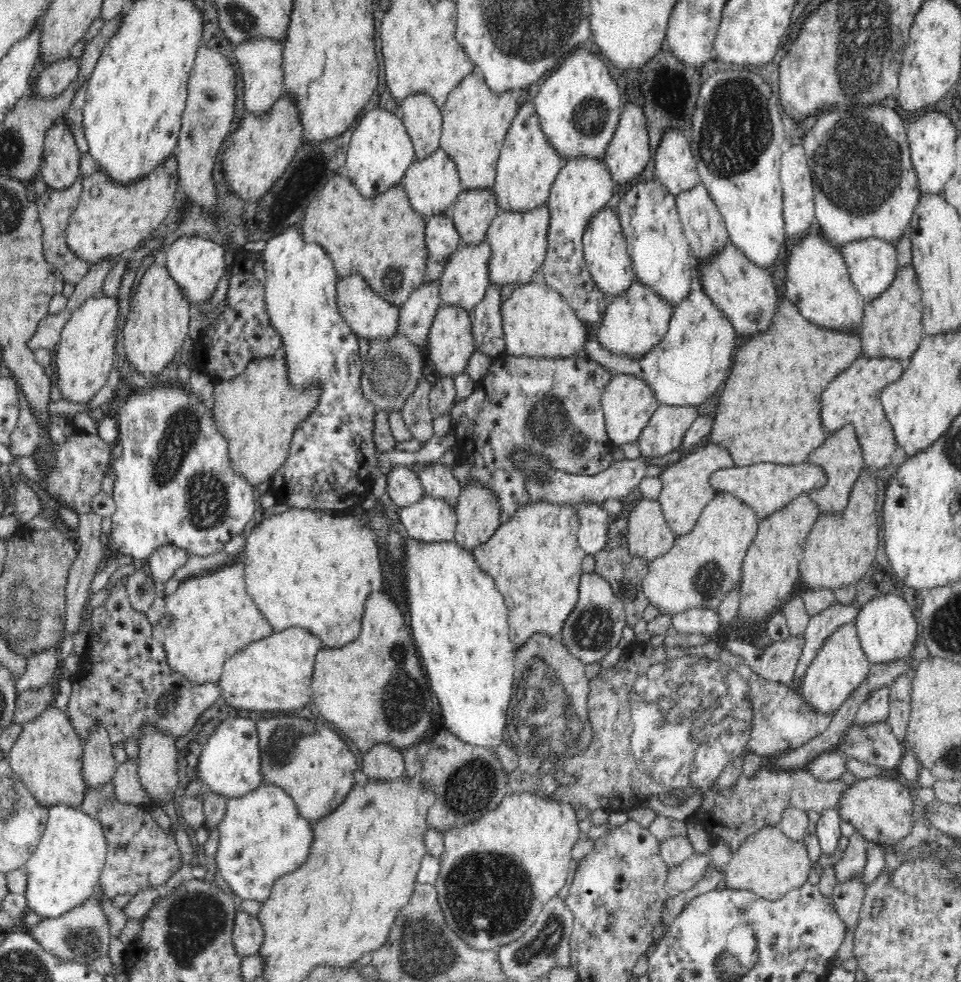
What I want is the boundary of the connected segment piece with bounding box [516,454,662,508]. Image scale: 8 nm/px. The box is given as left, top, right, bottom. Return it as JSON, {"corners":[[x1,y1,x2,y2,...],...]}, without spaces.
{"corners":[[516,454,516,467,520,467,528,474,527,493,533,501,548,501,558,505,569,505,580,507,583,503,594,503,603,506,609,498,622,499,630,496,636,488,639,488,642,478,649,473,658,472,662,469,660,465,651,464,650,467,642,457,637,459,620,458,612,462,610,468,602,470,600,474,570,474,564,470,548,468,545,460,534,460,527,458,525,454]]}

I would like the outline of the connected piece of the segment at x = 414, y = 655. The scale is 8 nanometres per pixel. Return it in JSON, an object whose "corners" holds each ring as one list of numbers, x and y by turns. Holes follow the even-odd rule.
{"corners":[[372,591,366,598,363,616,362,634,354,642,336,650,318,652,311,680,316,710,310,714,322,714,362,753,378,742,391,743,402,750,422,741,431,742,443,727,442,710,430,689,410,630,406,630,404,615,388,593],[394,642,404,642,404,654,388,654,398,650],[408,696,412,700,402,700]]}

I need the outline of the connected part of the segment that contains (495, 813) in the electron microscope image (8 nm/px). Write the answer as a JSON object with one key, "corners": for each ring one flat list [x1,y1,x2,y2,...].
{"corners":[[509,791,492,812,442,832,445,847,438,858,440,872,434,885,448,928,470,948,492,952,518,940,534,924,543,906,566,886,573,846,582,835,574,809,570,803,544,799,537,793]]}

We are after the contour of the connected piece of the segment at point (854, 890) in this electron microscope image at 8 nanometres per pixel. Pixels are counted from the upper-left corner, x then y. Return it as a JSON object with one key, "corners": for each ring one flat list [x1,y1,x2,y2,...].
{"corners":[[862,874,858,878,846,880,846,882,837,882,833,890,833,903,837,914,844,921,845,930,855,930,859,923,859,912,863,905,865,895,865,884,861,879]]}

